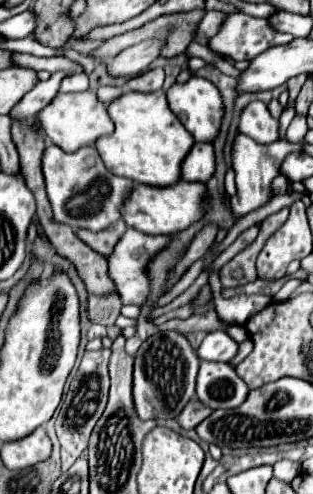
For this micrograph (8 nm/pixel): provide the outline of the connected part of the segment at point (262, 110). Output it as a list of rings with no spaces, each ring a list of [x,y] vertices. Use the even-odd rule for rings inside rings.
[[[254,101],[240,115],[240,131],[256,143],[274,143],[278,139],[278,121],[272,119],[262,101]]]

